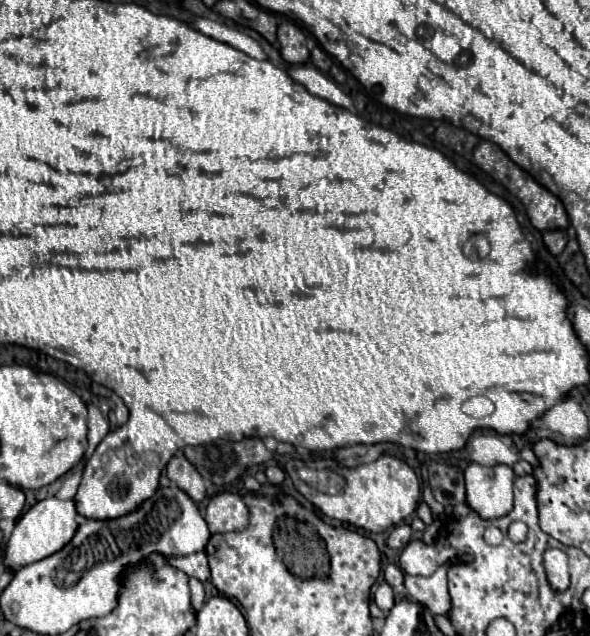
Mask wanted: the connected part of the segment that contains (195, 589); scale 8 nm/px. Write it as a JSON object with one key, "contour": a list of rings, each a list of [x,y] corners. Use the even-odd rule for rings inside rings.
{"contour":[[[193,577],[189,579],[189,589],[191,589],[191,607],[193,607],[193,613],[197,615],[205,603],[205,591],[203,591],[203,585]]]}

